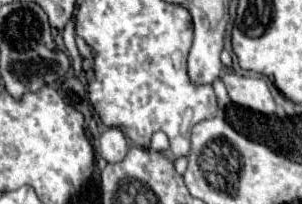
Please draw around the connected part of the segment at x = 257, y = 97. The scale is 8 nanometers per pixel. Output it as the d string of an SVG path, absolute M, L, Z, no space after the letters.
M228 71L222 75L222 81L228 89L228 95L234 103L254 109L264 115L274 115L276 113L276 103L272 99L272 93L266 85L264 79L256 77L244 77L234 71Z

